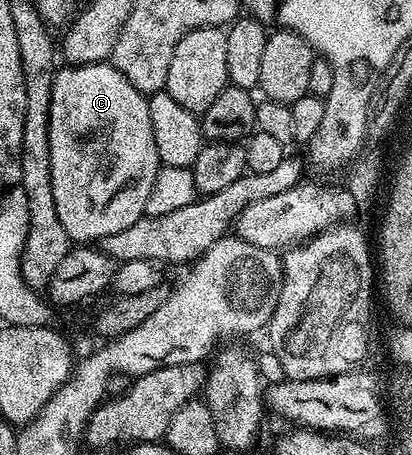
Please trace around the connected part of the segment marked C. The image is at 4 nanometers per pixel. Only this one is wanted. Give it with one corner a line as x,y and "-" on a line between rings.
111,62
87,63
86,65
64,65
57,70
52,86
50,101
50,177
54,185
54,205
58,205
58,218
62,221
62,229
66,229
69,240
80,245
92,245
97,241
108,239
111,235
130,229
139,219
145,218
147,202
150,201
151,190
154,189
162,164
158,157
158,145
154,145
154,125
150,123
149,96
143,95
130,81
112,66

